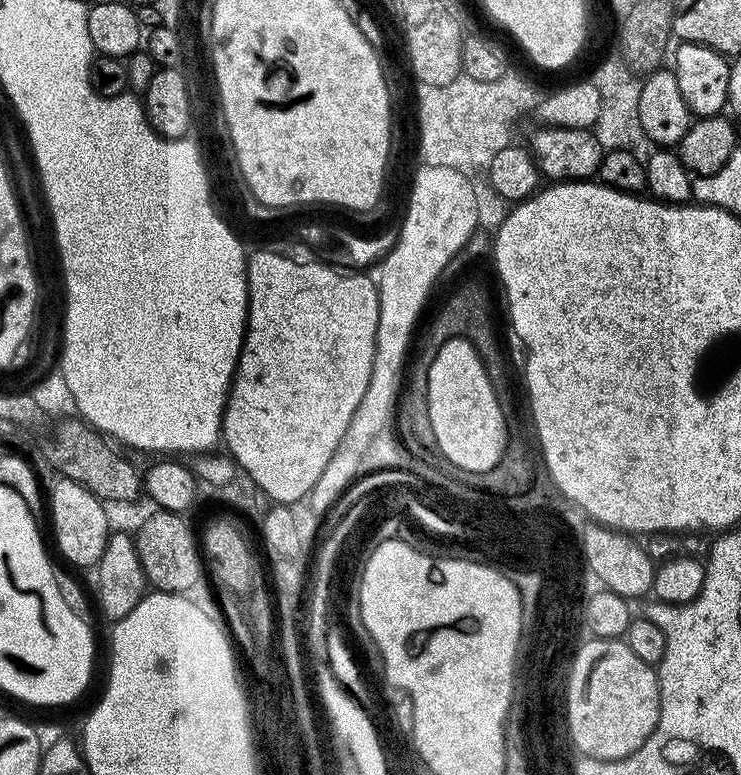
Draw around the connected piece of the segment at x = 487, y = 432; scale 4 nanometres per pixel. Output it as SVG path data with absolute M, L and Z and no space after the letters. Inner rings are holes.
M465 338L447 340L438 350L434 362L428 371L428 401L430 402L430 422L436 425L436 435L440 438L440 446L444 444L447 463L453 464L456 470L464 472L467 468L488 468L499 456L500 451L500 418L492 400L491 389L481 369L485 361L476 353L472 343Z

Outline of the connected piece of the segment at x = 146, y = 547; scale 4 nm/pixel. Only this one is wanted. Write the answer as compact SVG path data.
M158 510L135 533L137 556L144 571L144 579L155 591L191 593L191 588L202 580L202 552L198 540L192 537L192 528L178 512Z

